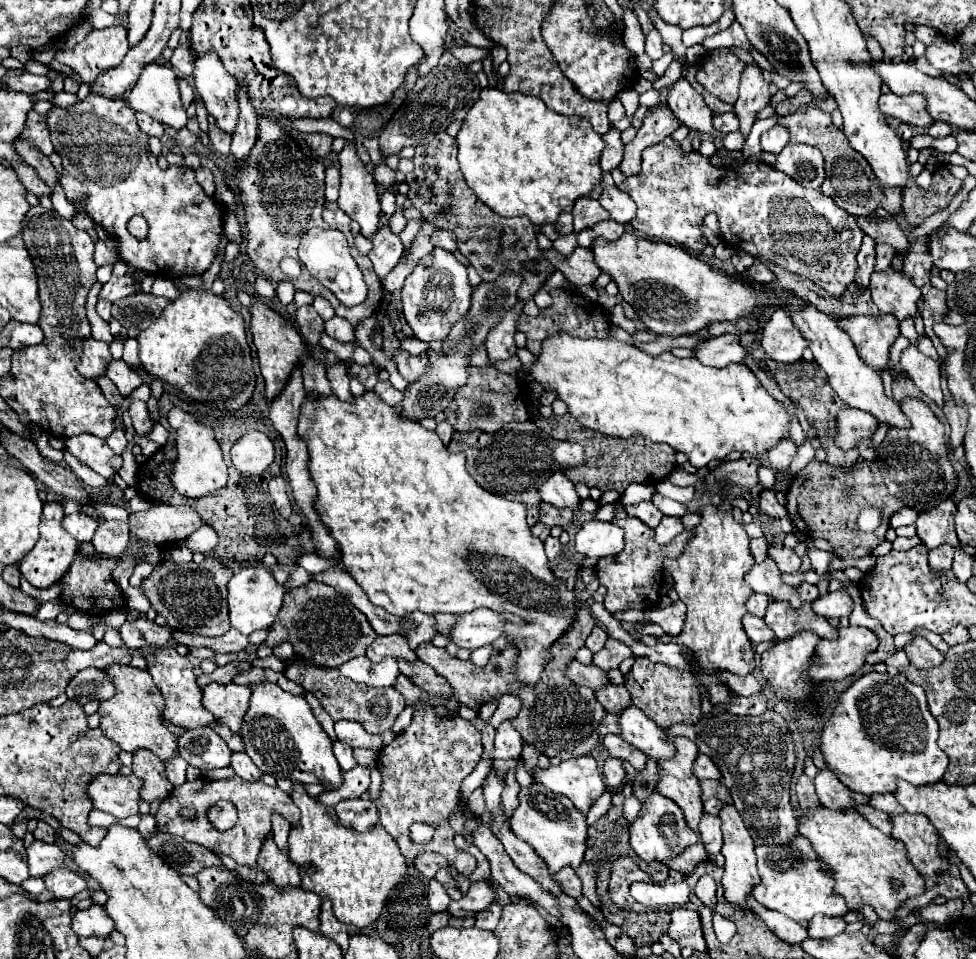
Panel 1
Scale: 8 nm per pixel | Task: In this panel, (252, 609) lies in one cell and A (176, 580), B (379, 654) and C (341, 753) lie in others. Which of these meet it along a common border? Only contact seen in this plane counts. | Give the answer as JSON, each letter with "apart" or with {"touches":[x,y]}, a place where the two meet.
{"A":{"touches":[226,600]},"B":"apart","C":"apart"}

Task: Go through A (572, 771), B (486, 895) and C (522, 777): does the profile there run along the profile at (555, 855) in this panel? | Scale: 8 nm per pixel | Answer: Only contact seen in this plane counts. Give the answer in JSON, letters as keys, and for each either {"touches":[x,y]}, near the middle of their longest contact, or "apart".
{"A":{"touches":[561,794]},"B":"apart","C":{"touches":[529,786]}}

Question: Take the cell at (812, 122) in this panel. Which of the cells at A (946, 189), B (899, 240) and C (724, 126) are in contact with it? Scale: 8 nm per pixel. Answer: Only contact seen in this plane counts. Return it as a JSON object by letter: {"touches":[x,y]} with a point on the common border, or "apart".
{"A":{"touches":[902,203]},"B":{"touches":[865,215]},"C":"apart"}

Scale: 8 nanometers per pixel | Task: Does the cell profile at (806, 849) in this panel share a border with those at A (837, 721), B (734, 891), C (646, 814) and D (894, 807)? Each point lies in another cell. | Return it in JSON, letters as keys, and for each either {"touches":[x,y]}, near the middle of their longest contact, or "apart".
{"A":"apart","B":{"touches":[757,870]},"C":"apart","D":"apart"}

